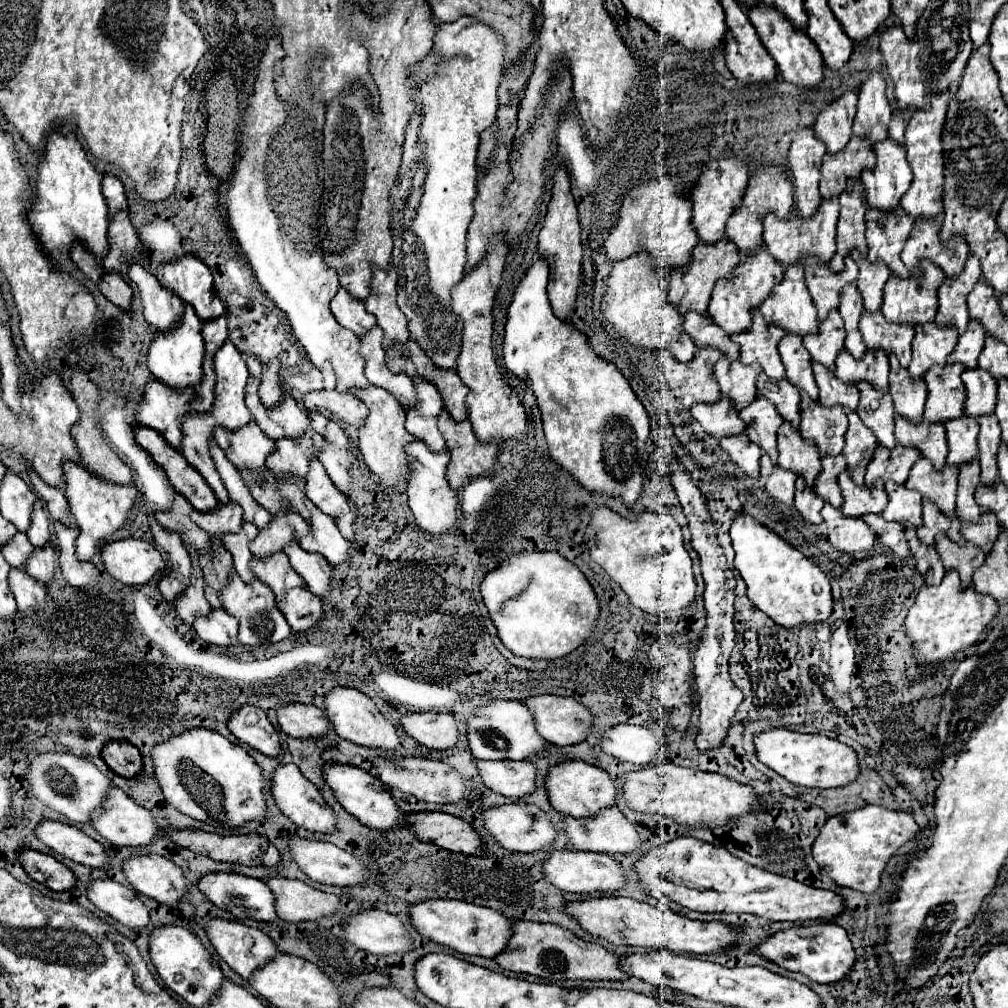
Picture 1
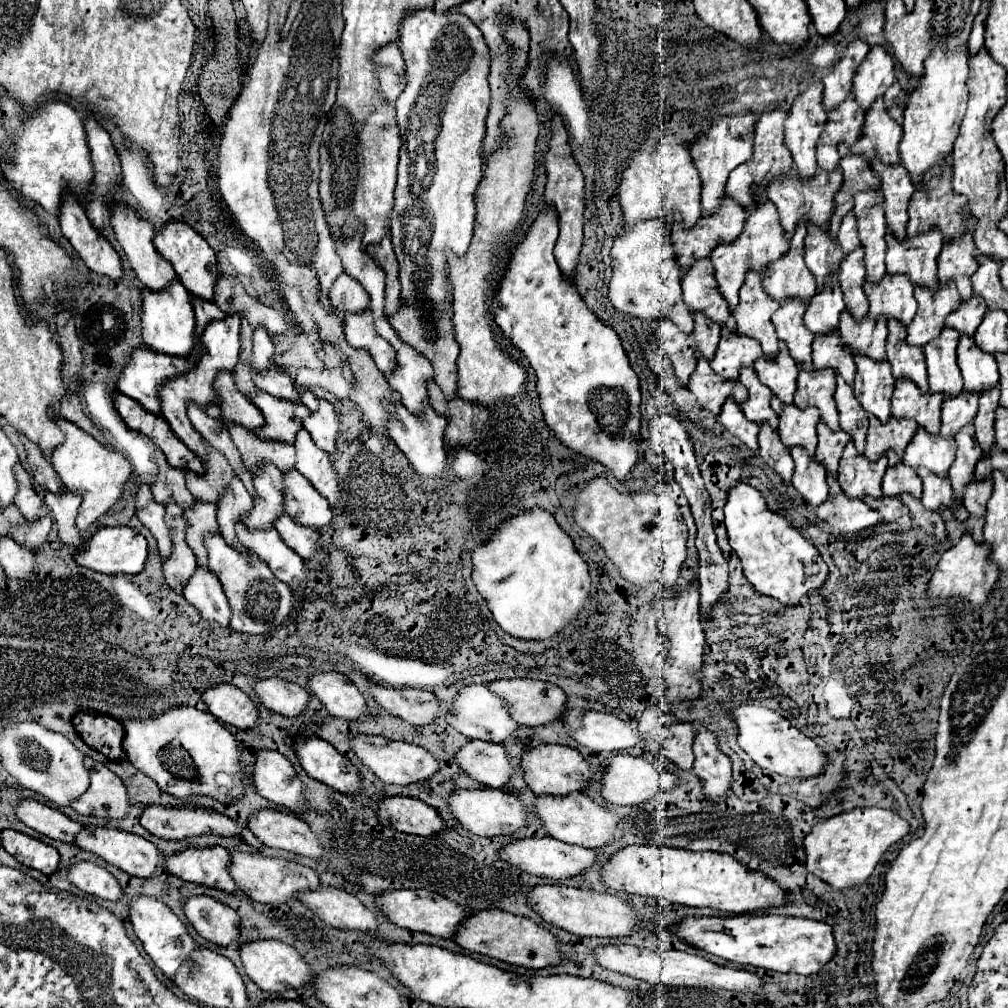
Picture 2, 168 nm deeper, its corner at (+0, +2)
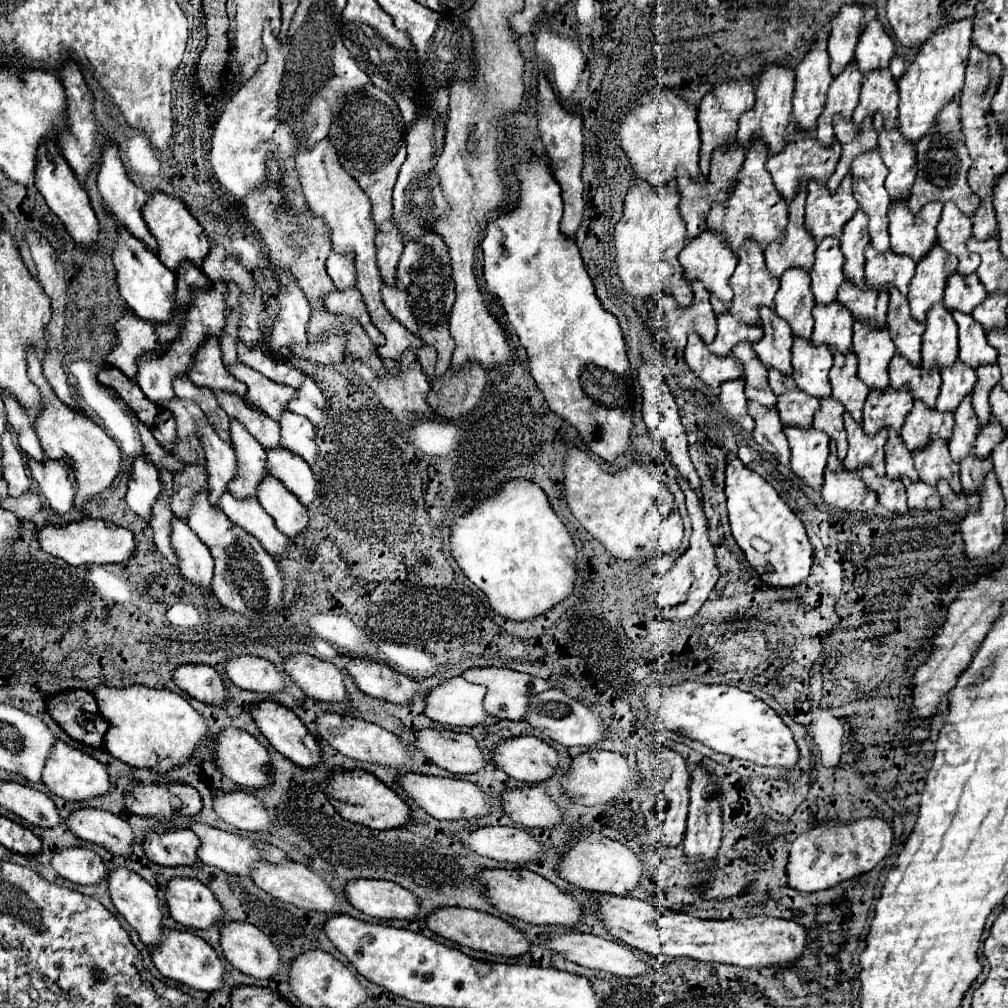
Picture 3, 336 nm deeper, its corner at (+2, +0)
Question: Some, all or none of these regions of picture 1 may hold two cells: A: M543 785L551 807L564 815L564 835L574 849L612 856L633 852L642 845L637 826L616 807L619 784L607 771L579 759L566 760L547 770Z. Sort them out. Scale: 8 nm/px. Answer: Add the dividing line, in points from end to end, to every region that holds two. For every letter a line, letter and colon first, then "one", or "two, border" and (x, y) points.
A: two, border (615, 804), (601, 809), (591, 817), (564, 816)

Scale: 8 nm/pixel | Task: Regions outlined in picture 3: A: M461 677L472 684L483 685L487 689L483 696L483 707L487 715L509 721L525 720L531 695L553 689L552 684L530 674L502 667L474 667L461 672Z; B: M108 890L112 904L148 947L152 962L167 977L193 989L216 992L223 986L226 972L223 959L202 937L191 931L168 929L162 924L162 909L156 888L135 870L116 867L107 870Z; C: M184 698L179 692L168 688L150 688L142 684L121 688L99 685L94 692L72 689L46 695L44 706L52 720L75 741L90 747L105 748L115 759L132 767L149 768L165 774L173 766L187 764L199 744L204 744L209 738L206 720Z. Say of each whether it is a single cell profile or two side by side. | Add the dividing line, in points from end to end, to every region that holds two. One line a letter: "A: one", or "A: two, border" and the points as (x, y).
A: one
B: two, border (163, 926), (159, 940), (155, 944), (147, 946)
C: two, border (93, 692), (97, 710), (107, 722), (103, 734), (104, 747)

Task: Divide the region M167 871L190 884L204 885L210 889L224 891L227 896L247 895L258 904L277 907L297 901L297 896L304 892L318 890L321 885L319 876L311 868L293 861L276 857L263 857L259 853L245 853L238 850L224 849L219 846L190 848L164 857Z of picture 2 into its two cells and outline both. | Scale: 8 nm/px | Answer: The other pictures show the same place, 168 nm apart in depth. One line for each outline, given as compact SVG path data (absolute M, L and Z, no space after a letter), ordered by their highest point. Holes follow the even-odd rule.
M219 846L190 848L164 857L163 862L167 871L182 881L218 889L227 896L243 894L232 878L232 856L227 849Z
M230 850L232 856L231 875L234 882L258 904L277 907L289 904L289 901L297 901L297 896L304 892L318 890L321 885L319 876L311 868L299 865L293 861L276 857L263 857L259 853L245 853L238 850Z

